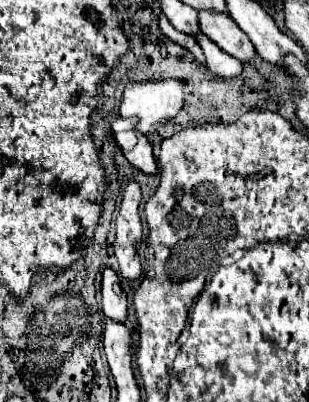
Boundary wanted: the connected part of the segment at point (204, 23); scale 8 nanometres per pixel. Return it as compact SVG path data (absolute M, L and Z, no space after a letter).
M198 10L198 26L224 52L228 52L230 56L234 56L242 62L250 60L256 54L252 42L238 28L238 24L234 24L234 20L230 20L230 16L226 12Z

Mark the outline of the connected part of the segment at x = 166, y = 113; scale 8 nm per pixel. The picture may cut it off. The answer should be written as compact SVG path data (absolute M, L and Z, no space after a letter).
M174 78L128 82L120 116L140 116L138 130L148 134L160 120L174 118L184 106L184 82Z

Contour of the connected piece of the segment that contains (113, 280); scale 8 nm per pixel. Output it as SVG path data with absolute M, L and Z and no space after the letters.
M110 266L102 272L102 310L116 322L126 320L126 294L120 288L118 274Z

